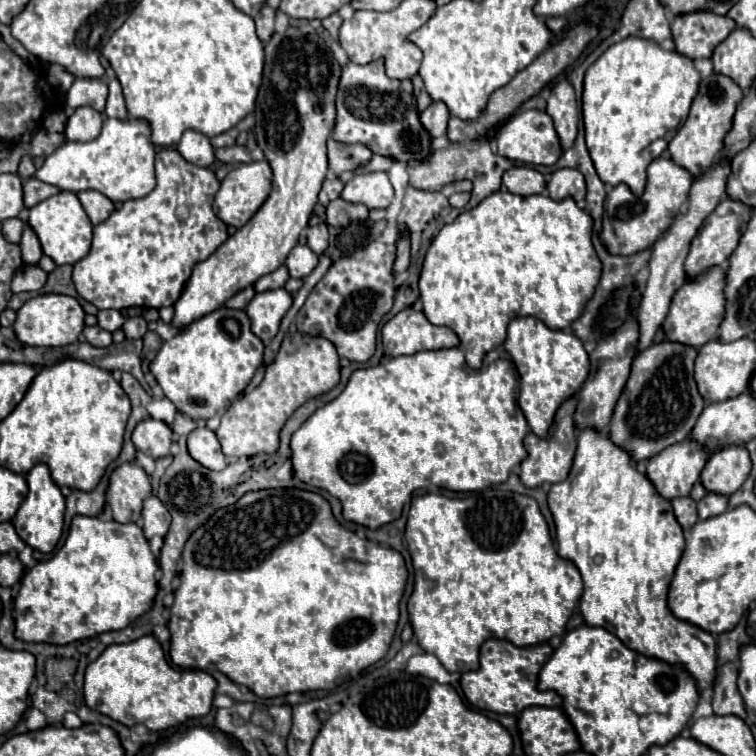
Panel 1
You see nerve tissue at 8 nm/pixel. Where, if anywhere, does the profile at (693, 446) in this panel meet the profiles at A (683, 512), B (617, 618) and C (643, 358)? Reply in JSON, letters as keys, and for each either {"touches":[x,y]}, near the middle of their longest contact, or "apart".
{"A":{"touches":[680,496]},"B":{"touches":[655,487]},"C":{"touches":[669,445]}}

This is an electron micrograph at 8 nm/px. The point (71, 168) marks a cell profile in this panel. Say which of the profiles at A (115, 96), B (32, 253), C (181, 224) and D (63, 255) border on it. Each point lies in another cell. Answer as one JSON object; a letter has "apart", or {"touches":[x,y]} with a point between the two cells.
{"A":{"touches":[117,117]},"B":"apart","C":{"touches":[155,181]},"D":{"touches":[68,190]}}

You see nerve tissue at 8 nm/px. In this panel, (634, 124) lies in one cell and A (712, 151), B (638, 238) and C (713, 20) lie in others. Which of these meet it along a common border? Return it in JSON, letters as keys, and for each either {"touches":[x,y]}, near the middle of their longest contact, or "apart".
{"A":{"touches":[686,118]},"B":{"touches":[646,179]},"C":{"touches":[682,54]}}

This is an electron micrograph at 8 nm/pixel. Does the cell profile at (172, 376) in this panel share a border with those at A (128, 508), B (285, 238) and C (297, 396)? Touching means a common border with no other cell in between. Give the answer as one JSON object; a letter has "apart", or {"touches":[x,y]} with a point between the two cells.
{"A":"apart","B":{"touches":[201,317]},"C":{"touches":[236,398]}}

